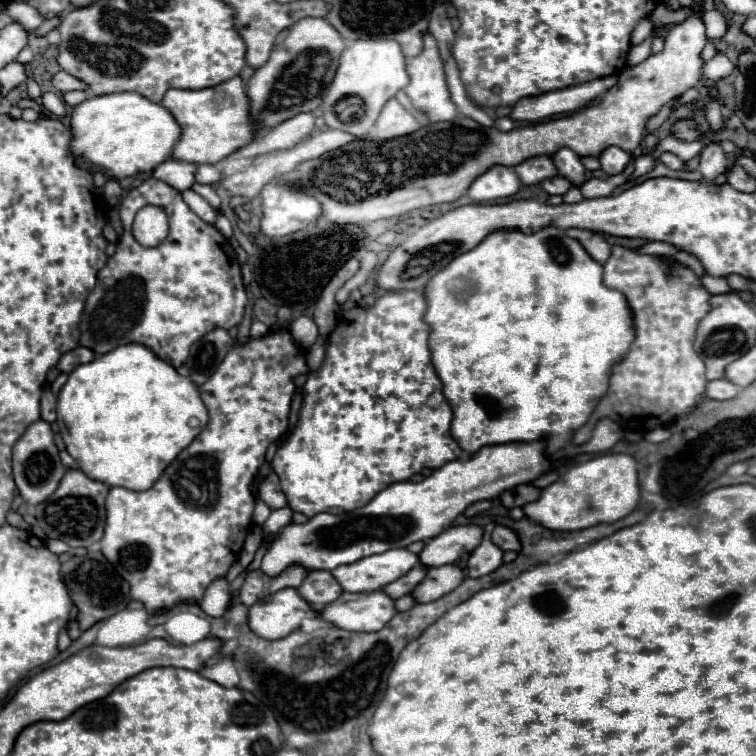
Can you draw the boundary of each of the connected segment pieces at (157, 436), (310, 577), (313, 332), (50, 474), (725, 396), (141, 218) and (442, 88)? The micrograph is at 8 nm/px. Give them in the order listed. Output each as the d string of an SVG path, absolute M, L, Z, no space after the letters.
M125 344L95 358L91 364L81 364L69 374L57 400L57 424L67 452L91 480L139 492L151 488L175 456L207 426L207 408L191 378L181 376L149 348Z
M327 570L309 572L297 590L299 590L301 598L315 608L321 608L321 606L337 600L339 594L343 592L339 582Z
M299 316L297 320L293 320L289 330L291 330L295 342L305 350L317 340L317 326L309 316Z
M37 420L35 424L31 424L25 434L15 442L13 448L13 480L19 488L21 498L27 504L39 504L43 500L47 500L47 496L51 496L51 492L55 492L55 488L59 486L59 480L65 474L65 466L59 460L59 450L53 442L53 430L45 420Z
M719 378L719 380L707 382L705 394L707 394L707 398L713 398L713 400L729 400L739 394L739 388L735 388L735 384L731 384L729 380Z
M148 205L137 212L132 234L139 244L157 246L167 238L168 232L168 216L163 208Z
M425 32L423 34L423 52L417 54L415 58L407 60L407 74L409 74L409 84L405 88L405 94L413 102L413 106L421 112L427 114L431 122L443 122L443 120L453 120L457 116L455 104L449 98L447 84L445 84L445 72L443 72L443 60L439 56L439 48L435 38Z

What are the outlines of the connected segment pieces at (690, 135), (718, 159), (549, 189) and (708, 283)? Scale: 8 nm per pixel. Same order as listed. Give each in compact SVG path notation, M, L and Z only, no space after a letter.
M683 120L683 122L677 122L677 124L673 126L673 136L691 142L691 140L697 140L697 138L699 138L699 132L697 132L695 126L691 126L691 124L687 124L687 122Z
M719 142L707 144L701 152L701 162L699 162L699 172L703 174L703 178L713 182L719 174L725 172L725 168L727 168L727 156L721 144Z
M553 176L553 178L541 182L541 188L543 188L543 192L547 192L547 194L565 194L565 192L567 192L569 188L573 188L573 186L575 186L575 184L569 182L565 176Z
M701 276L701 284L703 288L707 288L709 294L725 294L725 292L731 292L729 284L725 278L715 278L715 276Z

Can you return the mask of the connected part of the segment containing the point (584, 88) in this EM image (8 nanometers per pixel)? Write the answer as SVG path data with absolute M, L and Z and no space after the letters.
M605 76L603 80L593 80L587 84L579 84L575 88L545 92L543 96L523 98L511 108L511 118L517 122L539 122L555 114L569 114L591 100L595 100L601 92L609 90L617 84L617 76Z

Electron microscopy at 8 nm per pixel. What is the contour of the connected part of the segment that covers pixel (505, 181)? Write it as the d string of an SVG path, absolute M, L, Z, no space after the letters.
M491 166L485 174L477 176L469 186L467 194L473 202L489 202L505 196L513 196L519 190L519 178L513 168Z

